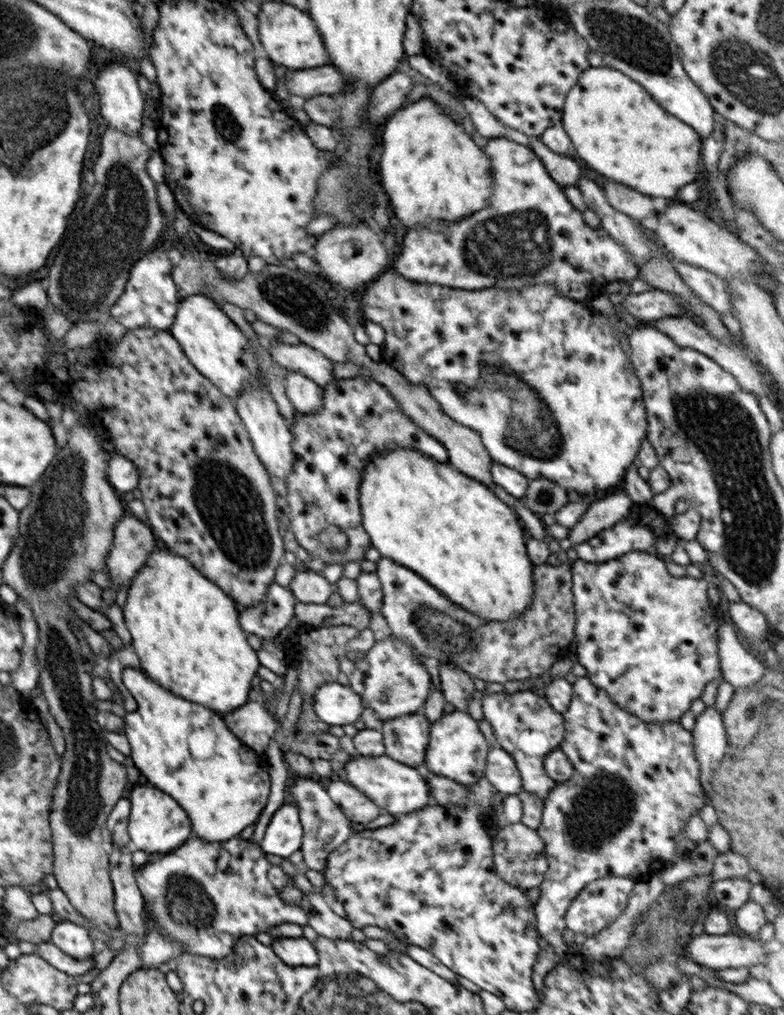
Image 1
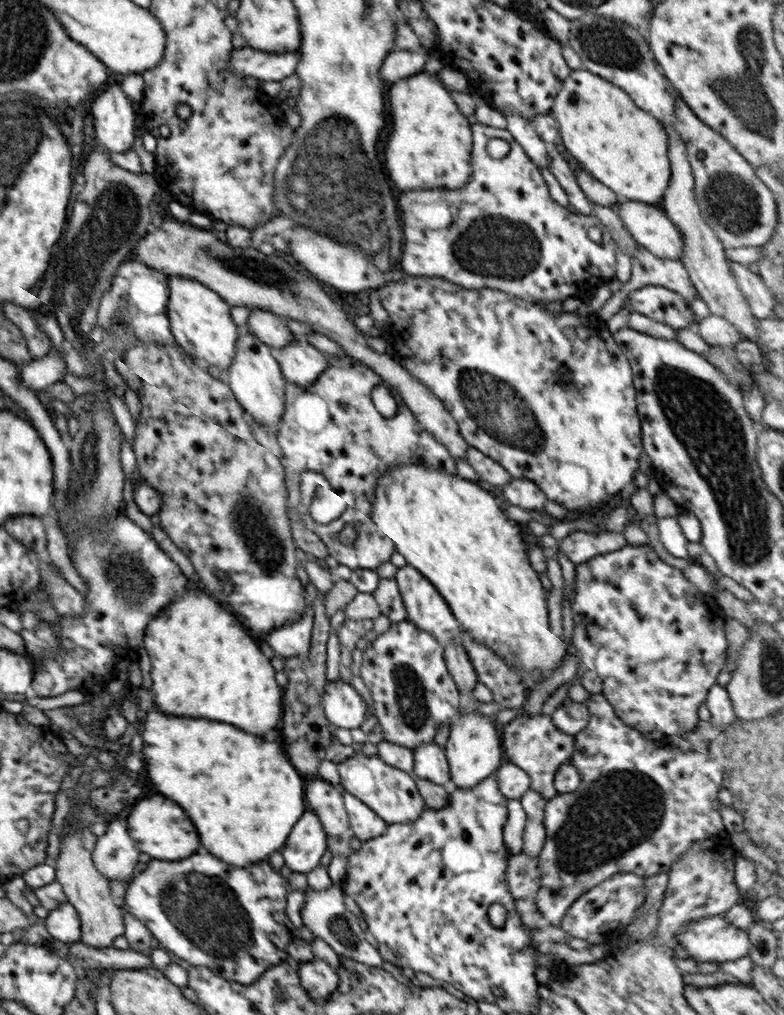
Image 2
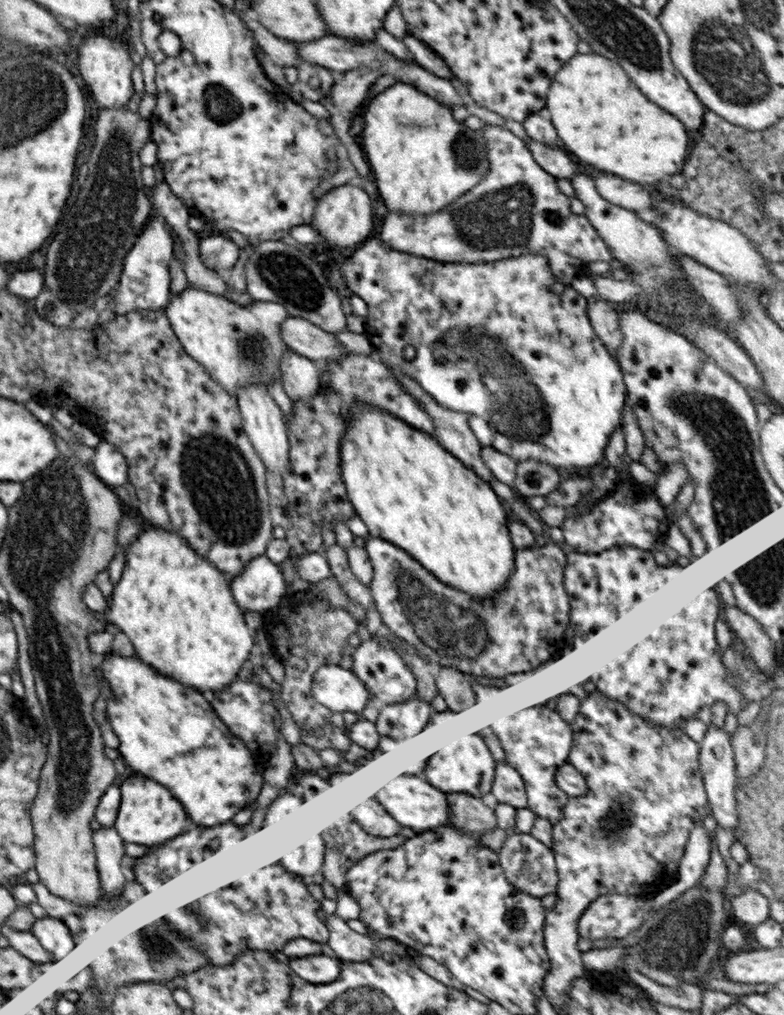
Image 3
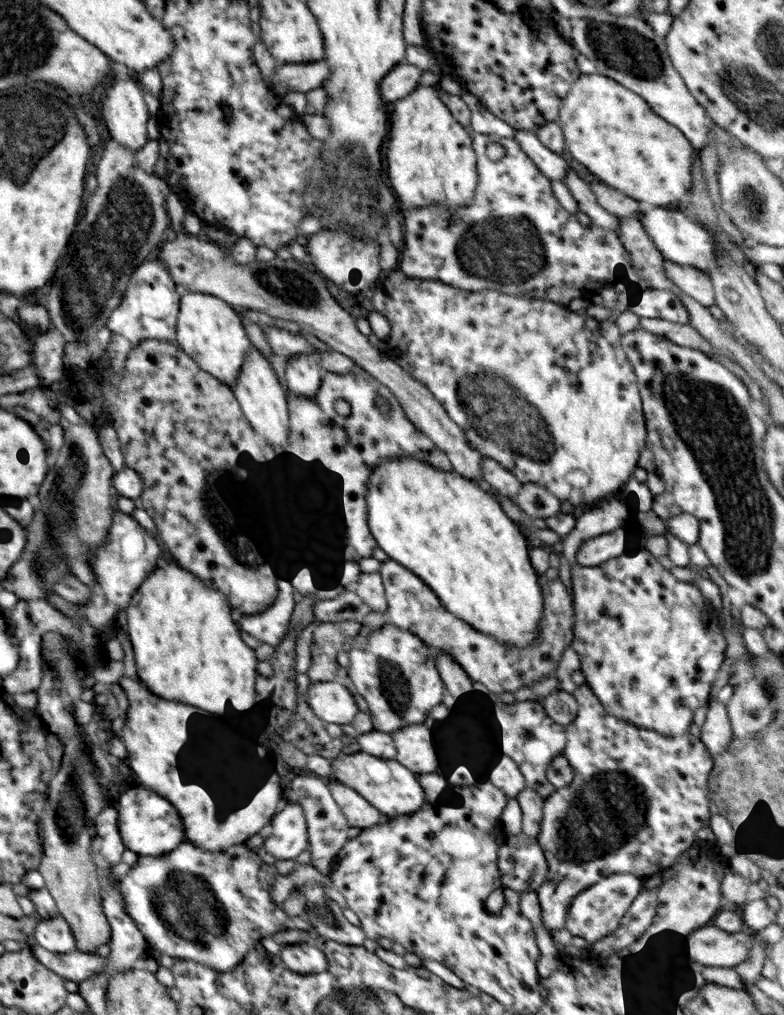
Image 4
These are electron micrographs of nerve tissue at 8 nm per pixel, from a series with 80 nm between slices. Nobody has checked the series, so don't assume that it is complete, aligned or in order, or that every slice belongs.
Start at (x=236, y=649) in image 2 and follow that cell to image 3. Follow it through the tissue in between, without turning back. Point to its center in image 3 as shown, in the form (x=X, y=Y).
(x=181, y=616)

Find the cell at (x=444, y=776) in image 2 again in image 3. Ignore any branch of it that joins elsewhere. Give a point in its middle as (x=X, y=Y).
(x=400, y=725)

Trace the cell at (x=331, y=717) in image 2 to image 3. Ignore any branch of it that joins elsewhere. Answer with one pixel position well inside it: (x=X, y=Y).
(x=339, y=689)

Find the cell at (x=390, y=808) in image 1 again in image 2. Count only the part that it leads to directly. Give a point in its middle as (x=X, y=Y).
(x=393, y=795)

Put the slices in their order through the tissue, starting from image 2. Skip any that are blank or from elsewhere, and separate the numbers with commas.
2, 4, 1, 3

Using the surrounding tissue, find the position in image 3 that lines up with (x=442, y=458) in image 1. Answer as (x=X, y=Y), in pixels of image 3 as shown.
(x=427, y=436)

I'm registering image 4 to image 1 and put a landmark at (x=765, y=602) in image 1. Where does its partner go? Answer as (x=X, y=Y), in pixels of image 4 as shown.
(x=764, y=604)

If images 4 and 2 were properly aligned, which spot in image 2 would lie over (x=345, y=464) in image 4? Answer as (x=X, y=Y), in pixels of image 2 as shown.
(x=347, y=459)

